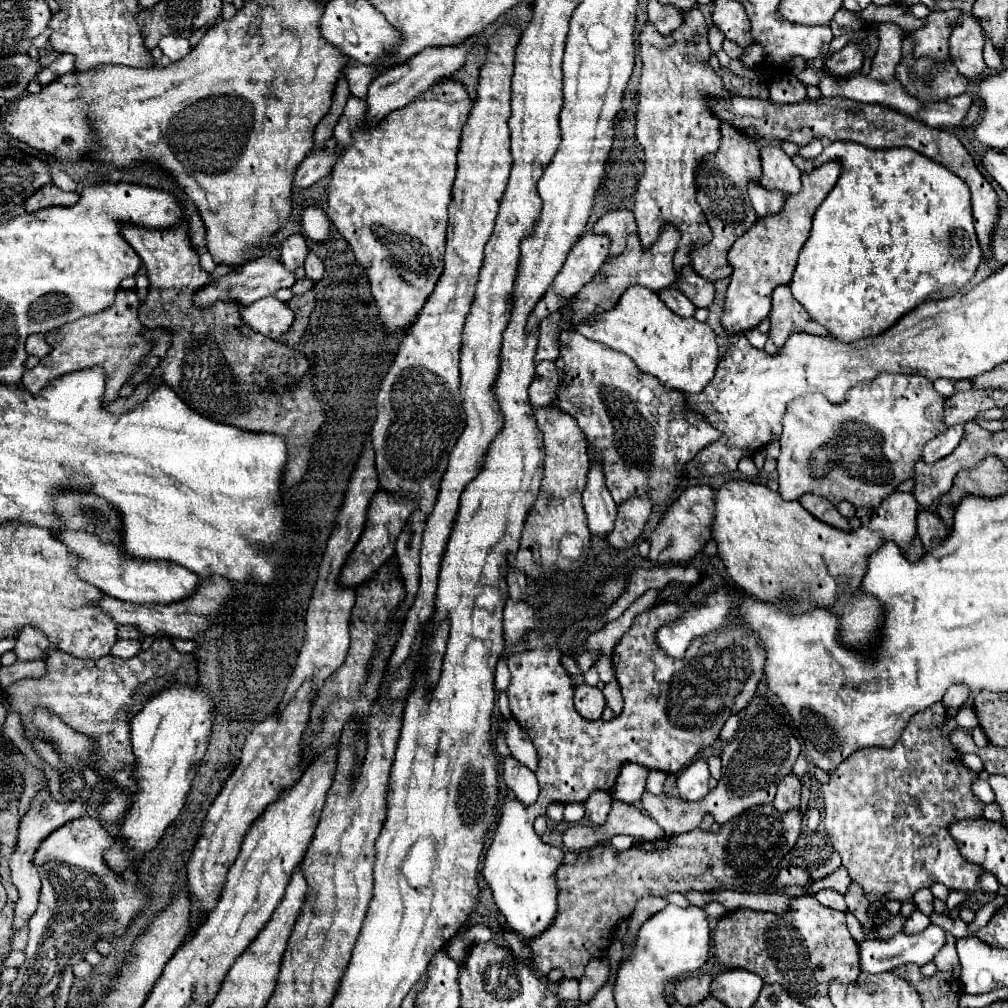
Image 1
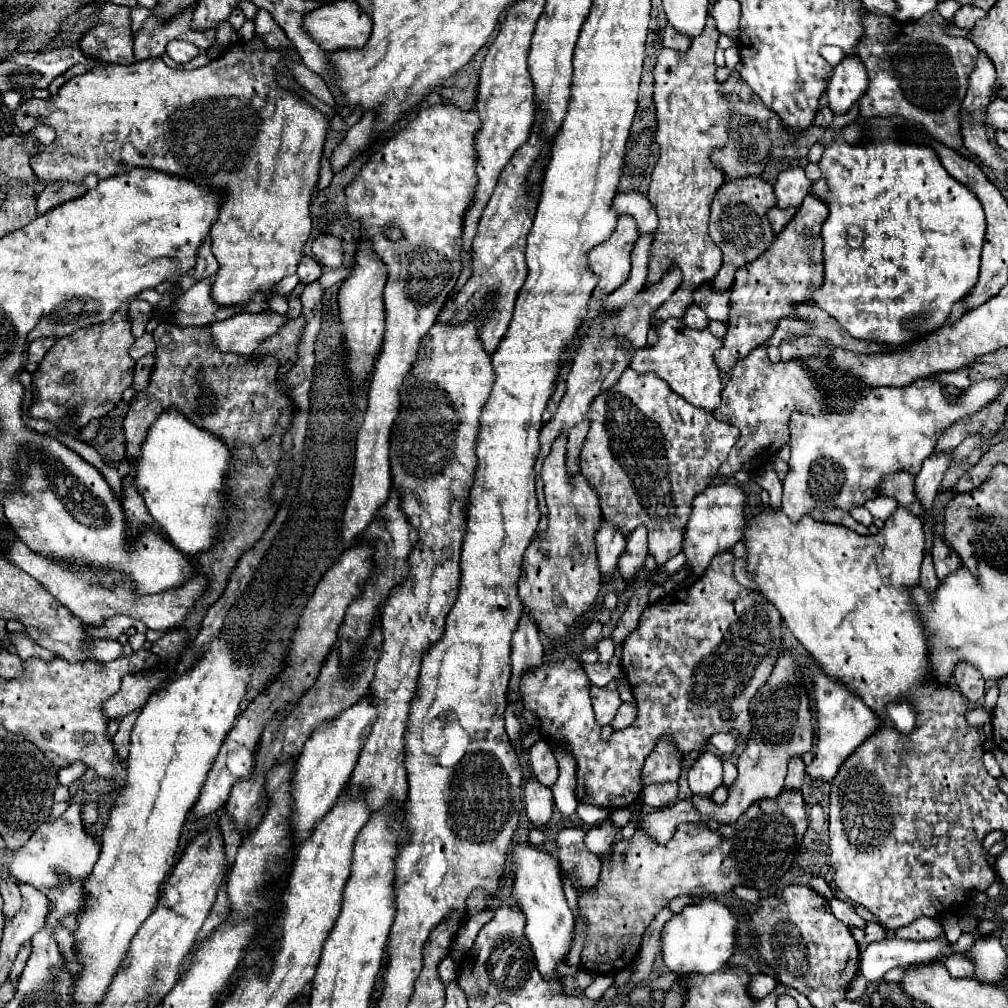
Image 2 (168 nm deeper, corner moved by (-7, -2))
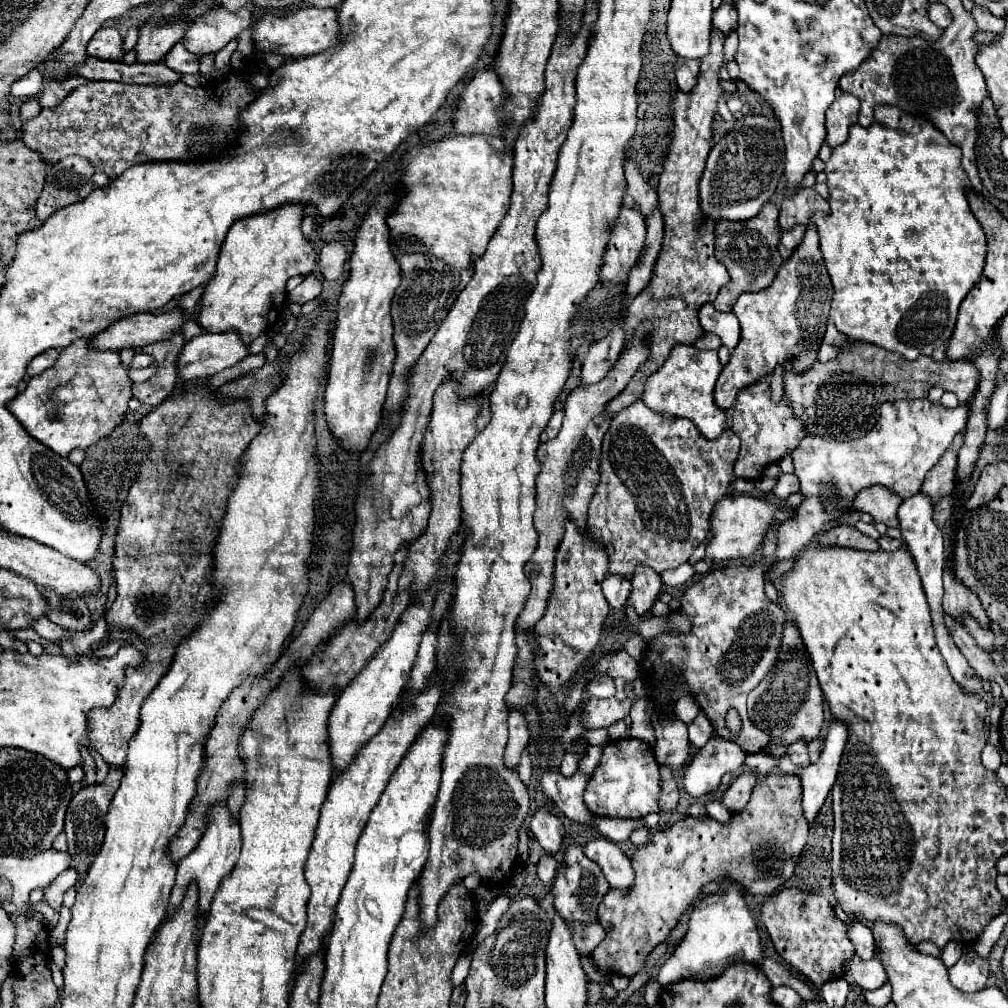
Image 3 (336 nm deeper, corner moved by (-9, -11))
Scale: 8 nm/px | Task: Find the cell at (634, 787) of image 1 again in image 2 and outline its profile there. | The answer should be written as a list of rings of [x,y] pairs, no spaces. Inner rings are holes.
[[[663,736],[655,750],[647,756],[643,766],[643,782],[677,782],[681,772],[683,754],[677,750],[675,742],[669,736]]]

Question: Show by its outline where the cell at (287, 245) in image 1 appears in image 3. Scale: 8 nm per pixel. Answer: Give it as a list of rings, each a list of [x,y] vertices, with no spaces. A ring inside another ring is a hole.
[[[313,273],[311,275],[305,275],[303,281],[289,293],[289,301],[303,305],[303,303],[319,297],[321,295],[321,289],[323,289],[321,287],[321,281]]]

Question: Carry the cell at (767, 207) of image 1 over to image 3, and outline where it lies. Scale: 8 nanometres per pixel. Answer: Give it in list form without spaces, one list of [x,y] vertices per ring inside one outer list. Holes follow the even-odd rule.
[[[795,225],[793,229],[781,231],[781,241],[779,241],[779,253],[783,259],[791,255],[791,251],[801,243],[801,237],[805,233],[805,225]]]

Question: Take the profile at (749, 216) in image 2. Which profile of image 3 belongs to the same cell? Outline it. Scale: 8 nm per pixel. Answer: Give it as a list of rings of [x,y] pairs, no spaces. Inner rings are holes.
[[[765,203],[761,207],[761,213],[757,217],[751,217],[749,221],[719,221],[715,225],[715,255],[731,275],[731,281],[725,287],[721,287],[717,299],[713,301],[713,307],[717,311],[731,311],[733,303],[741,293],[759,291],[771,285],[783,261],[777,251],[781,233],[777,217],[779,207],[775,207],[773,203]]]

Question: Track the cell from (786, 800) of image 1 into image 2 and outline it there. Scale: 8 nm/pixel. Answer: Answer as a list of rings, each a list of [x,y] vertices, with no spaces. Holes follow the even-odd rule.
[[[793,756],[793,760],[789,760],[787,778],[785,778],[785,788],[789,788],[789,790],[799,790],[803,778],[805,778],[805,764],[803,764],[801,756]]]

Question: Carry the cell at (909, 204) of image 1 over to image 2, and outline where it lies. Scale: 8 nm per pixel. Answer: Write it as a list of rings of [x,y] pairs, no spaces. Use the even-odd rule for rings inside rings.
[[[899,116],[895,118],[869,118],[863,124],[863,138],[859,144],[847,144],[845,140],[835,138],[823,152],[823,158],[819,162],[819,168],[823,172],[823,178],[813,184],[813,196],[819,196],[821,202],[829,206],[829,216],[823,222],[821,228],[821,238],[823,238],[823,254],[825,254],[825,282],[819,290],[815,290],[813,302],[829,312],[853,338],[859,340],[873,340],[873,342],[883,342],[889,346],[901,346],[901,344],[911,344],[913,340],[921,340],[927,334],[939,330],[945,322],[947,316],[957,300],[961,300],[977,282],[979,278],[979,260],[981,260],[981,246],[985,238],[985,216],[981,204],[975,200],[973,192],[967,192],[963,184],[959,184],[949,172],[943,168],[939,162],[937,152],[925,144],[911,144],[905,136],[903,130],[917,130],[915,124],[909,120],[903,120]]]

